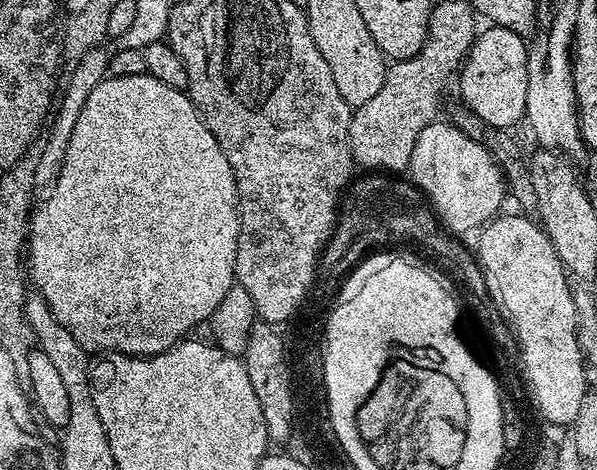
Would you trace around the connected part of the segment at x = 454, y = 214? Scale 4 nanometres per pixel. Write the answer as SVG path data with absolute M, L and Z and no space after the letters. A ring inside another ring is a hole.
M435 122L420 130L408 176L432 205L439 221L454 234L470 232L473 228L478 230L489 224L503 211L502 199L505 201L508 196L507 182L494 156L454 122Z

